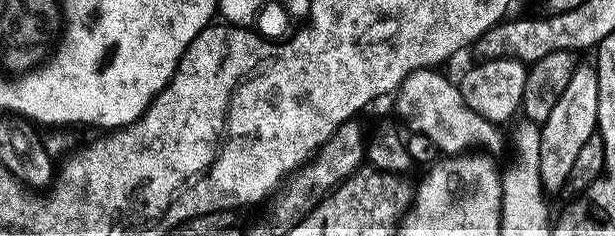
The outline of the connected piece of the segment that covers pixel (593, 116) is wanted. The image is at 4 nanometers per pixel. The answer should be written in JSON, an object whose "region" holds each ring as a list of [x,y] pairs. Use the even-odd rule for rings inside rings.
{"region":[[[577,67],[569,81],[569,87],[565,87],[565,95],[557,99],[557,107],[541,125],[541,143],[539,154],[539,174],[543,180],[544,190],[563,189],[569,179],[569,171],[573,171],[573,159],[577,159],[577,151],[581,151],[585,139],[597,131],[599,116],[599,75],[594,68],[583,69]]]}

